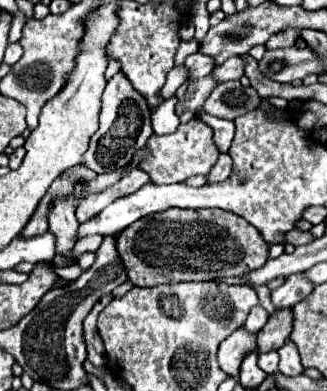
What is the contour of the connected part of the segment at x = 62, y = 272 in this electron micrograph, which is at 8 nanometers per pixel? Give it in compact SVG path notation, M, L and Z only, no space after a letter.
M49 262L49 265L53 267L53 271L55 271L55 273L59 275L59 277L67 281L76 280L83 272L82 269L77 264L65 267L56 267L52 264L52 262Z

